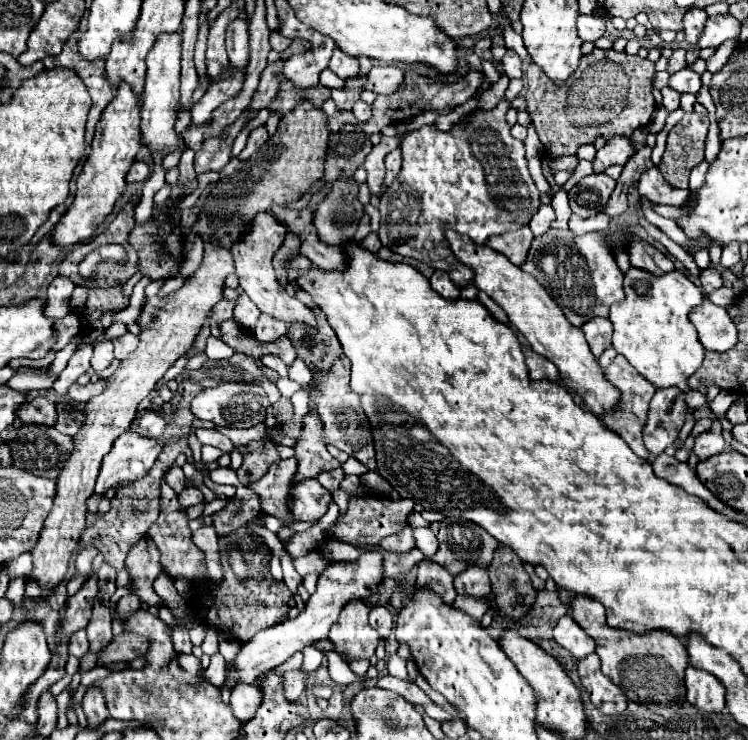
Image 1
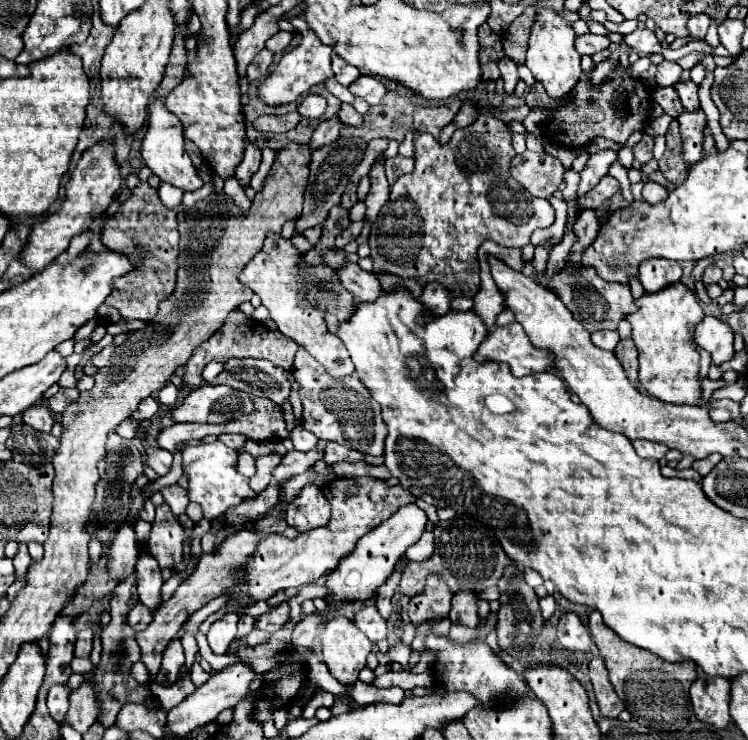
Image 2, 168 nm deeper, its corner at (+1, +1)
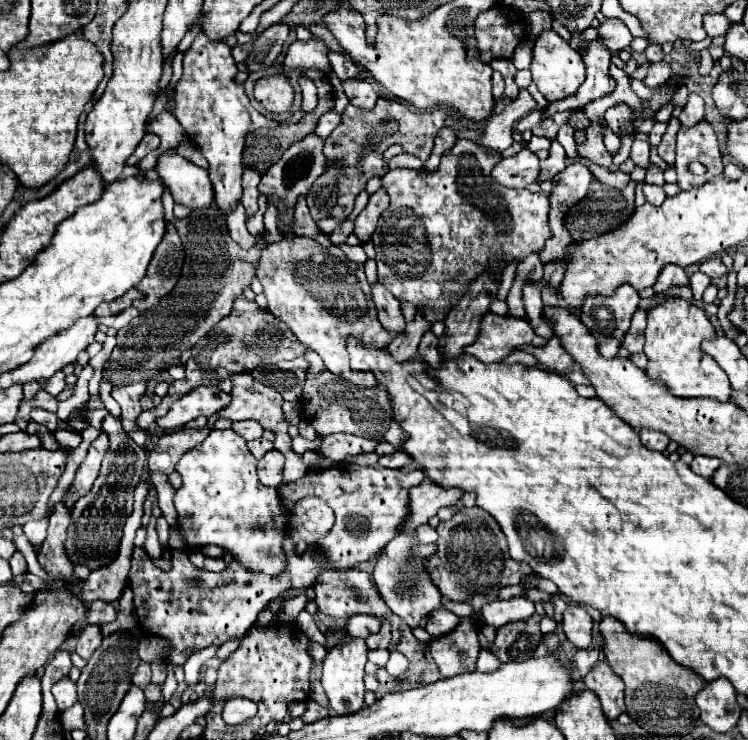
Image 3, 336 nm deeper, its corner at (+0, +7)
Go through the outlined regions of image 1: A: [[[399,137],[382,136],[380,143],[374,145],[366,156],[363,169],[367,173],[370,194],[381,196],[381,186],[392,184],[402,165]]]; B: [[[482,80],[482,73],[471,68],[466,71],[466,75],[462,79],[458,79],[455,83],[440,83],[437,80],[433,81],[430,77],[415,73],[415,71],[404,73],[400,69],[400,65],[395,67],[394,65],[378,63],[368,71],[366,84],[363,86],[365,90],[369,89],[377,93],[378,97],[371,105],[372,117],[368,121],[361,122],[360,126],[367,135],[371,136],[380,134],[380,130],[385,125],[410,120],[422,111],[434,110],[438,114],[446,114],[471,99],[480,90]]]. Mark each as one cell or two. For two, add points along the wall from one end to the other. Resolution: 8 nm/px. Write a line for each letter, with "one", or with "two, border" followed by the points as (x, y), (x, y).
A: two, border (398, 148), (394, 147), (383, 159), (383, 182)
B: two, border (405, 73), (403, 81), (392, 93), (378, 94)

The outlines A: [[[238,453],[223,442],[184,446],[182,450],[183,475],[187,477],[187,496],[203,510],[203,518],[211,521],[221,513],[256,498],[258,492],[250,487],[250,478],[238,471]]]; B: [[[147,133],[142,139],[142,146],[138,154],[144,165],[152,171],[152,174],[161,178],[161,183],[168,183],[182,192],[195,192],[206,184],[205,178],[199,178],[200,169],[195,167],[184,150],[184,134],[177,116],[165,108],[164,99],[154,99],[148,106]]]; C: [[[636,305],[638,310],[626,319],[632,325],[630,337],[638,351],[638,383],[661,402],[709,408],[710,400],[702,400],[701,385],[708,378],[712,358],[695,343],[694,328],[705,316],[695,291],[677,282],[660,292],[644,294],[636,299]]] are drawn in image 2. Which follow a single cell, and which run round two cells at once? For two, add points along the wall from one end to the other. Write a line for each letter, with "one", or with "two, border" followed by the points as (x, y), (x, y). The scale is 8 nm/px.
A: one
B: one
C: one

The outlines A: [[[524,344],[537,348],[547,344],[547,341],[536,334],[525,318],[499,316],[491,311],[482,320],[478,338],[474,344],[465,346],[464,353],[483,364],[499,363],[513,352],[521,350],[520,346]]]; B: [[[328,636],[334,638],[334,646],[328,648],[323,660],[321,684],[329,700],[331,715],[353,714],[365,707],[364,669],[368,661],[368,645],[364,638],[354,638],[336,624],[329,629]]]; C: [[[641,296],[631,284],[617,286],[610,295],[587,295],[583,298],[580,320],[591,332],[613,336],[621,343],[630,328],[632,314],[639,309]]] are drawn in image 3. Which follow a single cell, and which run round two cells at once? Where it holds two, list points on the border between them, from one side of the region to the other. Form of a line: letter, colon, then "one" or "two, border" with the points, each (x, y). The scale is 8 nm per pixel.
A: one
B: one
C: one

